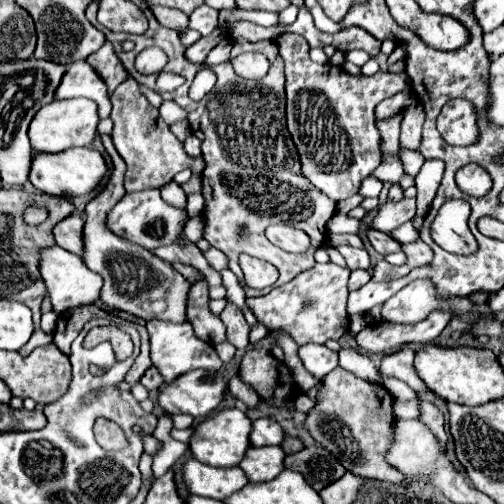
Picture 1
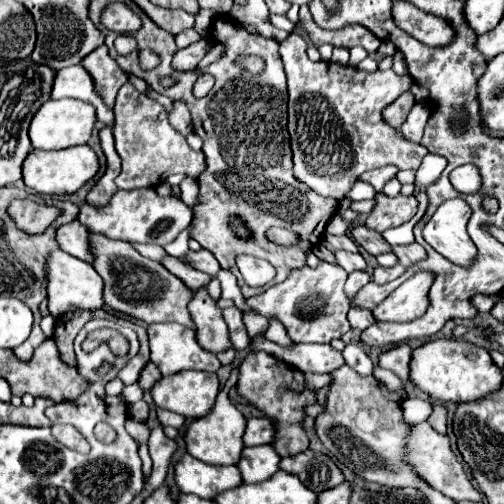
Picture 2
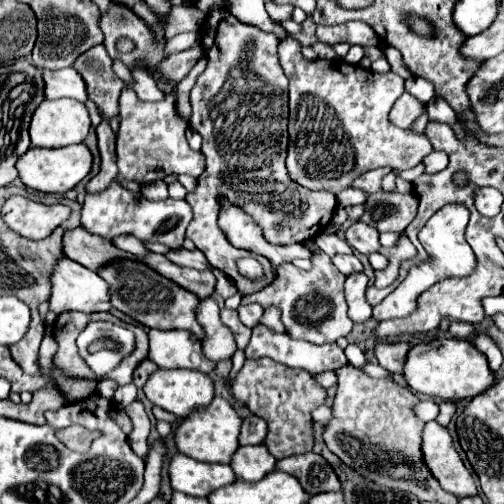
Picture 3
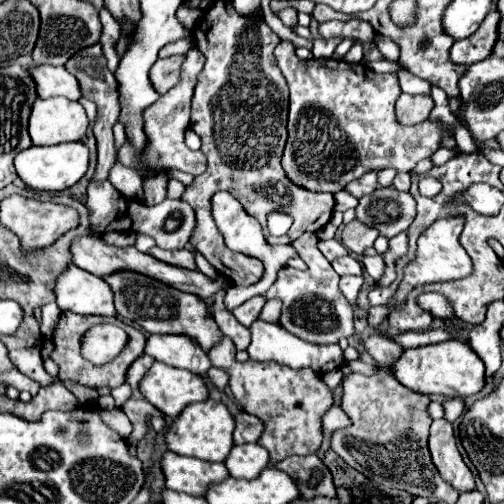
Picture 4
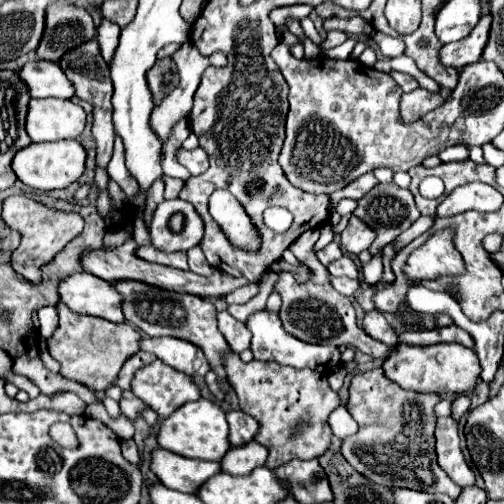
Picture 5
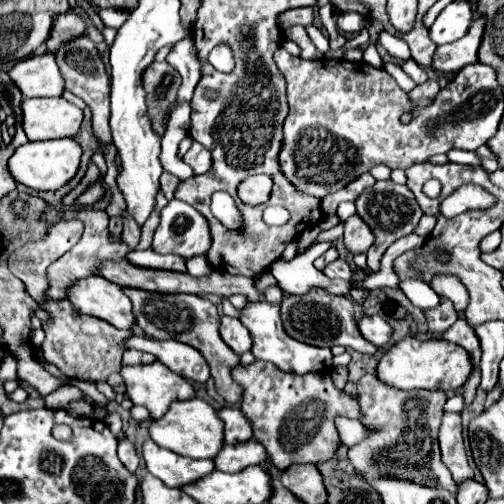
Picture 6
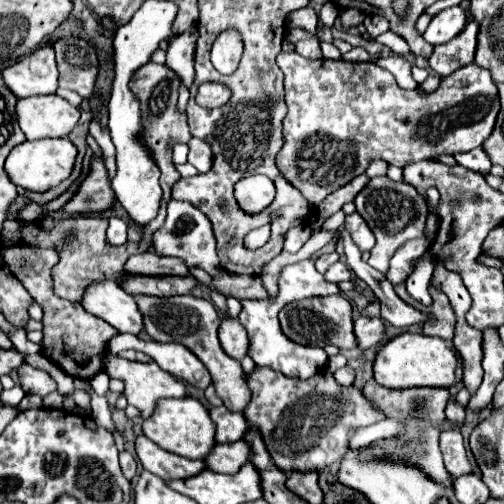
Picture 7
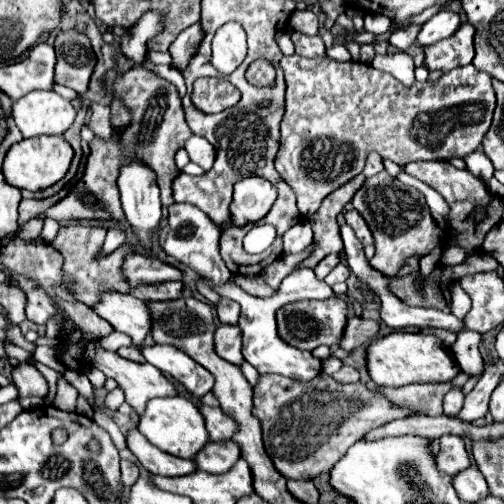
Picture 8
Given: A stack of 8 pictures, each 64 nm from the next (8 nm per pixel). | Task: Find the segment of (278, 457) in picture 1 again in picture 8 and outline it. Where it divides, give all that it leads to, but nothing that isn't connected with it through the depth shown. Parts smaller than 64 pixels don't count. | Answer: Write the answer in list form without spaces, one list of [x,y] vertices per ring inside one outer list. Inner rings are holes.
[[[224,440],[224,442],[206,444],[202,448],[202,452],[198,452],[194,462],[204,472],[224,474],[240,460],[240,456],[242,456],[240,454],[240,446],[234,440]]]

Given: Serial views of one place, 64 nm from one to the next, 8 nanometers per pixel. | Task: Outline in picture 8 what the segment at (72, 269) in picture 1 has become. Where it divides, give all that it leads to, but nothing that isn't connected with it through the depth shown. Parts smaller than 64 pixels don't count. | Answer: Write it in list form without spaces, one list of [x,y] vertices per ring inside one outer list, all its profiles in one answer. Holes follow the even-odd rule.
[[[104,290],[100,294],[100,300],[92,306],[92,310],[100,318],[108,320],[114,326],[114,330],[128,334],[134,340],[134,346],[140,346],[146,334],[150,332],[150,316],[146,302],[130,294]]]

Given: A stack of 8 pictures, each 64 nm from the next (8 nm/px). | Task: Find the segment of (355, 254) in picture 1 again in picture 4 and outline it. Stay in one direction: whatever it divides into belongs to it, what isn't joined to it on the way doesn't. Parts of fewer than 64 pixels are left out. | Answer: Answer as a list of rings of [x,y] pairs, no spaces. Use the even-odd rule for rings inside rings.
[[[344,256],[344,258],[336,258],[332,262],[334,270],[340,274],[340,276],[346,276],[346,274],[362,274],[362,264],[352,258],[352,256]]]

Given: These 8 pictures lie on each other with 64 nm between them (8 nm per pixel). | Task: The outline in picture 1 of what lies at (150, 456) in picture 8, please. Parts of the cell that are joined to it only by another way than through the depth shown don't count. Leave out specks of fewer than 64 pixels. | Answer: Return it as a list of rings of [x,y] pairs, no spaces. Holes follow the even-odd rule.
[[[190,458],[184,464],[184,480],[192,494],[224,500],[248,484],[242,468],[212,468]]]

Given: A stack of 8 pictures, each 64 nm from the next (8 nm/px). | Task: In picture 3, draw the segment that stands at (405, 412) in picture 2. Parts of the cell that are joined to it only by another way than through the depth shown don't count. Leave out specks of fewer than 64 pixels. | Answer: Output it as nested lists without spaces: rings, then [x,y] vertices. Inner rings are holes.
[[[424,398],[414,406],[414,414],[422,420],[422,422],[430,422],[434,420],[434,416],[438,416],[438,402],[432,398]]]

